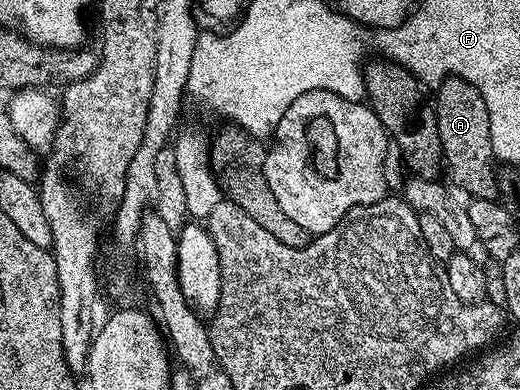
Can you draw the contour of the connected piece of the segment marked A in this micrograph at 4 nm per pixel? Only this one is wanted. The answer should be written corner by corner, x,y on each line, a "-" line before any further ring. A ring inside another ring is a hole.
455,77
445,79
435,91
434,114
438,138
442,141
446,175
465,191
465,196
474,199
493,198
494,167
484,163
484,151
486,155
486,145
490,144
490,117
484,108
482,93
478,93
470,81

